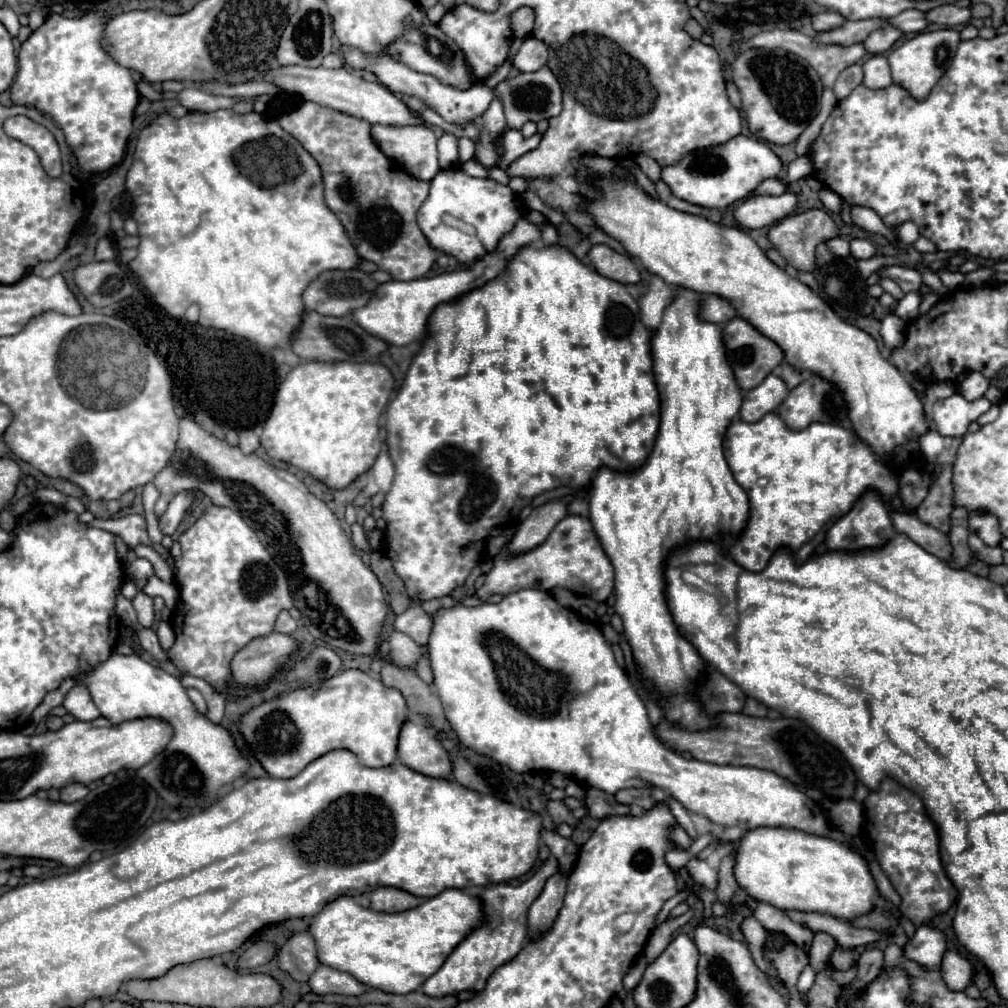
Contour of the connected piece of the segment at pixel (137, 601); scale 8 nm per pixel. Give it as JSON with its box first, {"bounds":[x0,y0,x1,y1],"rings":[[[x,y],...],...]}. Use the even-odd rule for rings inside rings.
{"bounds":[132,592,150,624],"rings":[[[138,592],[136,598],[132,600],[134,610],[138,614],[138,622],[142,624],[142,620],[150,620],[150,596],[146,596],[144,592]]]}

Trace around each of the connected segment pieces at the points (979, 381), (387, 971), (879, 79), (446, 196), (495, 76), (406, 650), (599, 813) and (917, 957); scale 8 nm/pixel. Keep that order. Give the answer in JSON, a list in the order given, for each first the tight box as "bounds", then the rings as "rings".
[{"bounds":[960,372,990,400],"rings":[[[970,372],[966,376],[966,380],[962,380],[960,388],[962,388],[962,396],[966,400],[976,400],[976,398],[984,396],[984,392],[990,388],[990,382],[980,372]]]},{"bounds":[308,890,482,994],"rings":[[[444,890],[406,912],[374,912],[356,904],[352,896],[342,896],[312,916],[308,934],[316,942],[320,964],[346,972],[370,988],[408,994],[438,972],[456,944],[478,924],[482,924],[480,900],[462,890]]]},{"bounds":[864,56,892,88],"rings":[[[870,56],[864,64],[864,86],[866,88],[886,88],[892,84],[890,66],[884,56]]]},{"bounds":[418,168,526,264],"rings":[[[458,168],[440,170],[430,182],[430,194],[418,210],[418,226],[426,234],[428,242],[446,254],[468,264],[494,250],[498,240],[514,228],[526,206],[508,188],[488,178],[472,178]]]},{"bounds":[484,62,512,88],"rings":[[[504,62],[502,66],[498,66],[486,80],[484,80],[484,84],[486,86],[490,86],[490,88],[494,88],[494,86],[498,86],[502,80],[506,80],[506,76],[508,76],[508,72],[510,72],[510,68],[512,68],[512,64],[510,62]]]},{"bounds":[390,632,426,668],"rings":[[[392,632],[390,634],[390,658],[398,666],[414,668],[416,662],[418,662],[418,658],[424,652],[426,652],[426,648],[420,648],[410,636],[400,634],[400,632]]]},{"bounds":[586,788,630,818],"rings":[[[588,788],[586,792],[586,806],[588,806],[588,814],[592,818],[606,818],[612,814],[630,814],[630,806],[626,804],[618,804],[618,800],[612,794],[606,794],[598,788]]]},{"bounds":[905,922,946,968],"rings":[[[930,922],[920,924],[916,928],[916,934],[905,946],[905,957],[932,968],[938,968],[942,962],[942,954],[946,950],[946,936],[940,928],[932,926]]]}]

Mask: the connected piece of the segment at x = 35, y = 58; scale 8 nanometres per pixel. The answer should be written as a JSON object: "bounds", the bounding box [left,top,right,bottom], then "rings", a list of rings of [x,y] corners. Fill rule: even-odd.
{"bounds":[10,10,138,172],"rings":[[[102,10],[90,12],[82,18],[50,14],[46,22],[34,30],[26,42],[22,42],[18,52],[18,74],[10,88],[10,100],[14,104],[34,104],[62,128],[68,148],[74,152],[80,168],[86,172],[106,172],[122,160],[126,140],[132,132],[132,114],[138,104],[138,90],[132,72],[114,62],[100,44],[106,30],[106,22],[102,18]]]}

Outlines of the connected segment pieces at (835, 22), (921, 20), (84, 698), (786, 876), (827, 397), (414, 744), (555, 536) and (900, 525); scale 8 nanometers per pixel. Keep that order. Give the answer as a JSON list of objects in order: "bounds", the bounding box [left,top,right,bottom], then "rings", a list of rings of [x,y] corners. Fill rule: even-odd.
[{"bounds":[812,12,846,32],"rings":[[[822,12],[822,14],[816,14],[812,18],[812,26],[814,30],[818,32],[828,32],[828,30],[834,30],[838,26],[842,26],[846,22],[846,18],[838,12]]]},{"bounds":[888,10,928,32],"rings":[[[906,10],[906,12],[900,12],[898,16],[890,18],[888,20],[892,26],[900,28],[902,32],[922,32],[926,26],[928,26],[928,20],[926,20],[926,14],[924,12],[918,12],[918,10]]]},{"bounds":[62,686,100,720],"rings":[[[74,686],[74,688],[66,694],[62,706],[64,706],[64,708],[68,710],[68,714],[72,714],[76,720],[94,720],[94,718],[100,716],[96,704],[92,702],[92,698],[90,698],[90,694],[88,694],[88,690],[86,690],[84,686]]]},{"bounds":[734,826,876,920],"rings":[[[764,826],[764,828],[748,830],[738,840],[736,858],[734,858],[734,878],[748,898],[768,902],[782,910],[824,912],[842,920],[852,920],[874,908],[872,898],[876,894],[876,882],[870,876],[866,860],[860,854],[856,854],[852,848],[828,836],[814,836],[802,830],[792,830],[782,826],[770,826],[770,828]]]},{"bounds":[778,374,848,430],"rings":[[[812,374],[790,390],[778,416],[792,430],[802,430],[812,422],[840,424],[848,416],[848,404],[836,384]]]},{"bounds":[398,720,452,778],"rings":[[[406,720],[400,728],[398,760],[432,778],[448,778],[452,772],[450,754],[442,748],[436,736],[430,734],[428,726],[414,720]]]},{"bounds":[476,514,614,602],"rings":[[[568,514],[564,520],[560,520],[550,536],[536,548],[512,554],[508,550],[508,544],[500,548],[500,552],[494,556],[492,569],[485,575],[484,586],[476,590],[476,596],[480,600],[488,600],[492,594],[512,594],[522,588],[538,588],[538,590],[552,590],[552,588],[566,588],[574,594],[596,598],[596,602],[604,602],[612,590],[614,590],[614,568],[604,554],[594,528],[588,518]],[[578,576],[580,576],[580,588],[578,588]]]},{"bounds":[892,512,952,560],"rings":[[[892,512],[892,520],[894,520],[896,532],[906,534],[912,542],[916,542],[918,546],[922,546],[926,552],[938,556],[940,560],[950,560],[952,558],[952,544],[950,544],[948,534],[936,530],[930,524],[920,522],[912,514]]]}]

